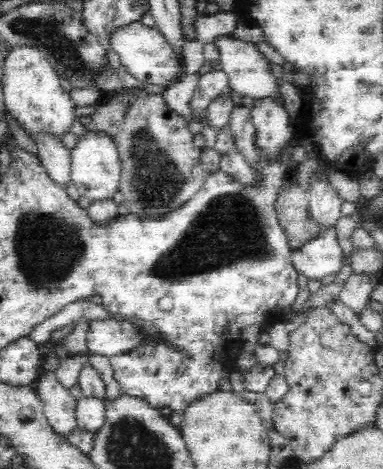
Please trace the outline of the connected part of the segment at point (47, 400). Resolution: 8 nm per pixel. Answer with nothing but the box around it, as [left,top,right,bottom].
[35,371,77,436]

